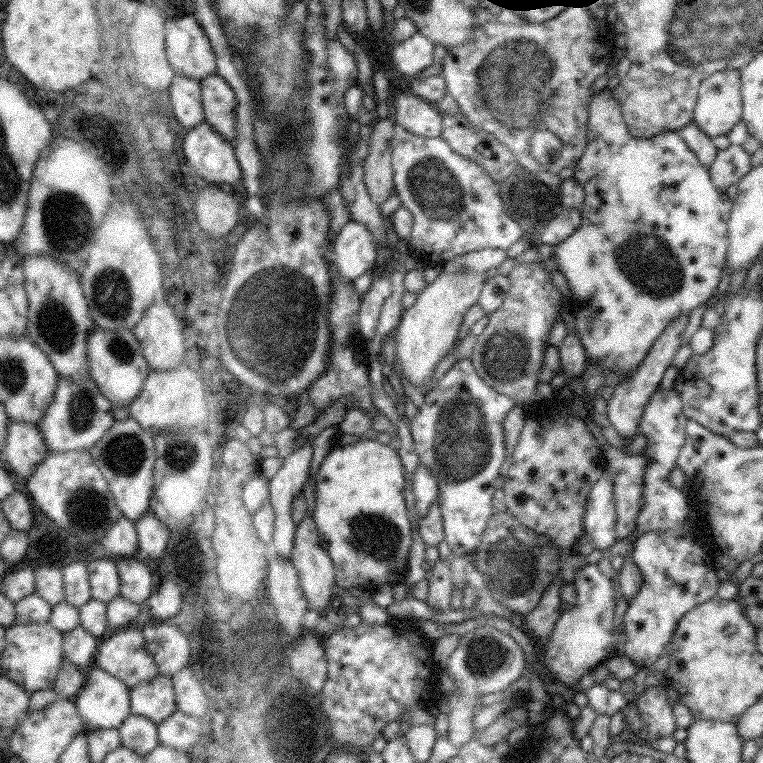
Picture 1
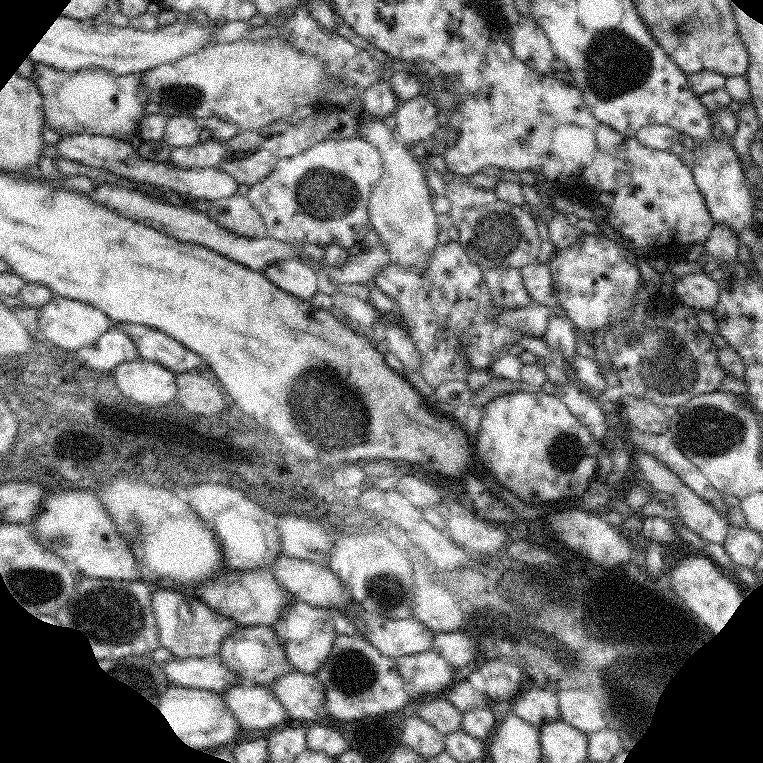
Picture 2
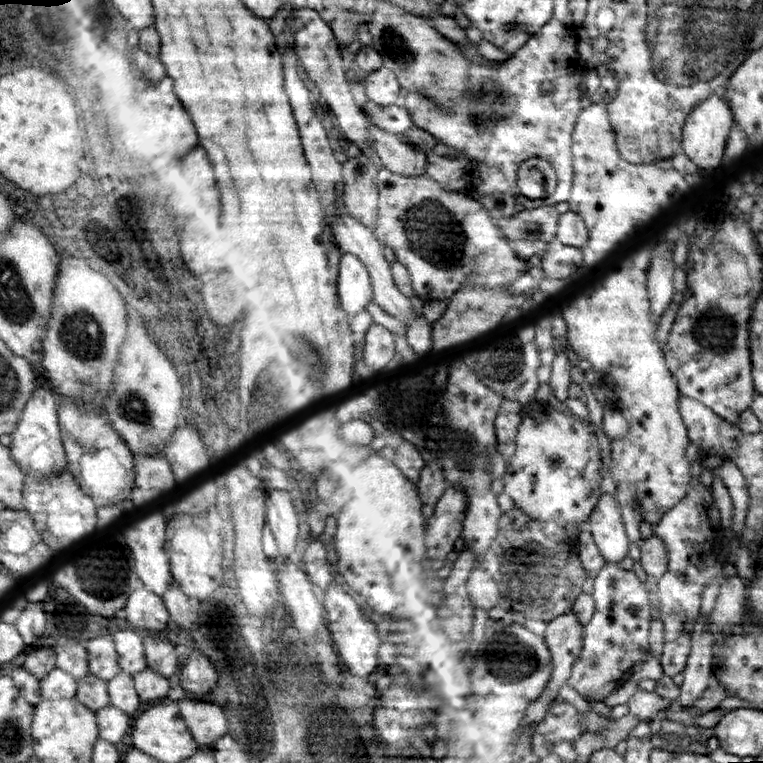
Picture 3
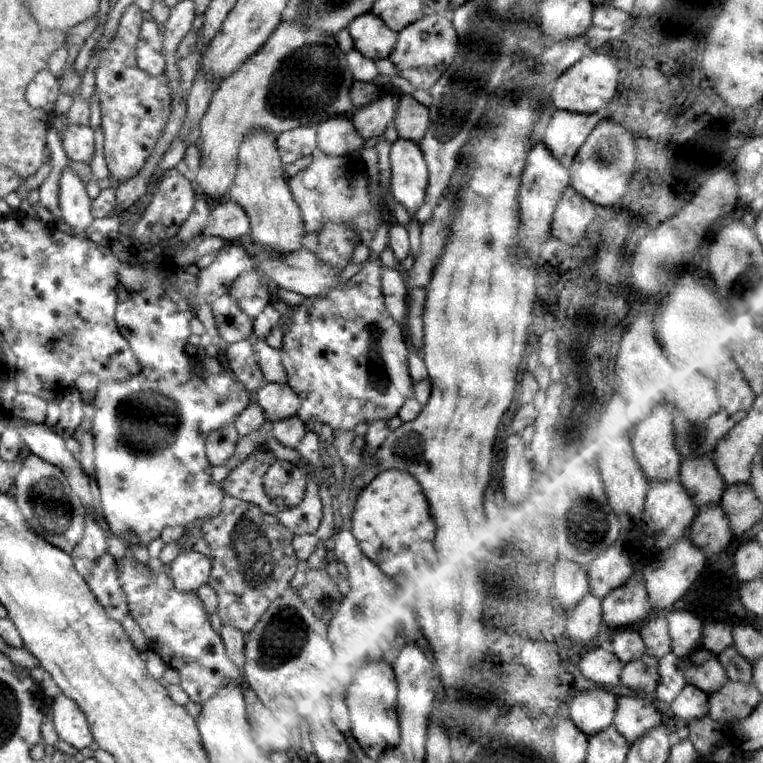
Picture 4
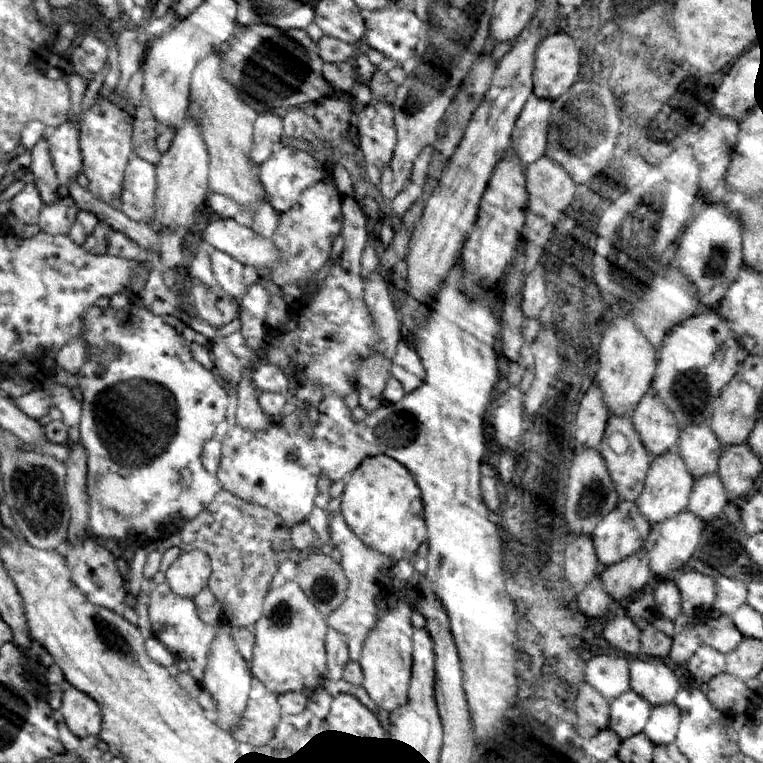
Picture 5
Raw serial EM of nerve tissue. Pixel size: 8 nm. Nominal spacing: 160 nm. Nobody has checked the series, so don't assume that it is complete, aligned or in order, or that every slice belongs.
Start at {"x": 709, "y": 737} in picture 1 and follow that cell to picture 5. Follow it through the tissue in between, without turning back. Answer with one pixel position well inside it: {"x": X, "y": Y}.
{"x": 79, "y": 712}

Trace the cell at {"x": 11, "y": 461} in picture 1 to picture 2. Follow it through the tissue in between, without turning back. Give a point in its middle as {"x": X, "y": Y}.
{"x": 303, "y": 695}

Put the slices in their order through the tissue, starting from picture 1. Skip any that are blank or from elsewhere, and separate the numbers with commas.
1, 3, 2, 4, 5

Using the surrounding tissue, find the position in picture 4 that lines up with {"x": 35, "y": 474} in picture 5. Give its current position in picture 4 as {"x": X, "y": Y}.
{"x": 47, "y": 477}

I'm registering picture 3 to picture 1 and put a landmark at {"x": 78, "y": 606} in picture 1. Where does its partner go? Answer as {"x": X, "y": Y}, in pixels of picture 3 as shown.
{"x": 110, "y": 669}

